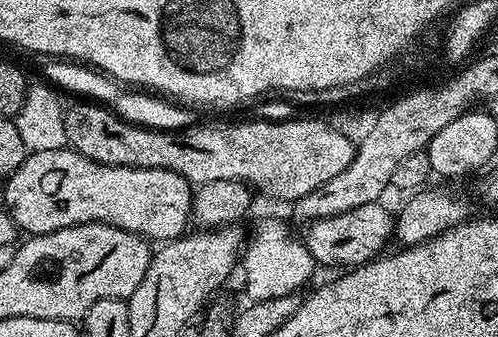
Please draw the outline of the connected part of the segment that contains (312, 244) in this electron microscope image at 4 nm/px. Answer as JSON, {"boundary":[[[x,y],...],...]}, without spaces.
{"boundary":[[[381,202],[360,205],[360,209],[348,209],[348,213],[336,213],[323,219],[315,219],[304,236],[306,248],[312,253],[315,264],[326,267],[353,269],[377,259],[387,250],[386,242],[396,231],[396,219]]]}

